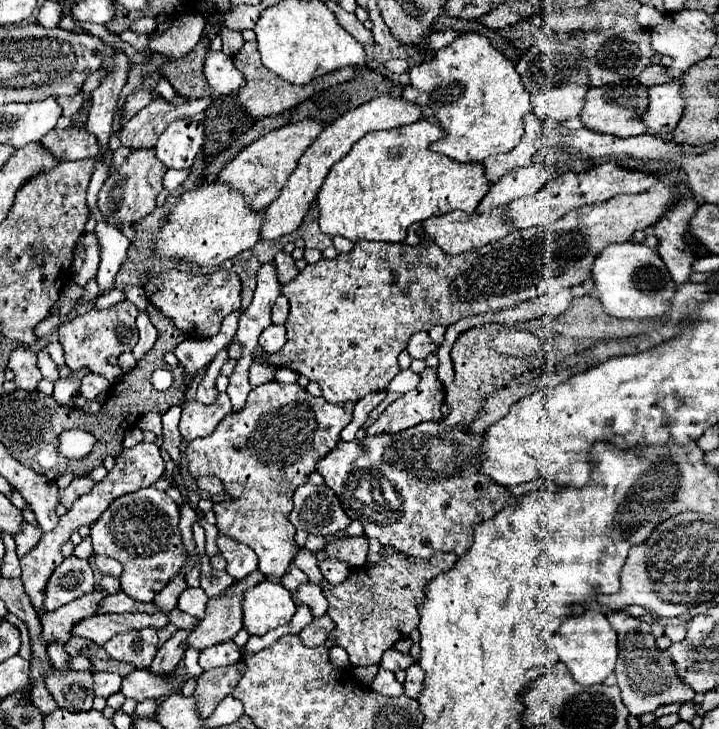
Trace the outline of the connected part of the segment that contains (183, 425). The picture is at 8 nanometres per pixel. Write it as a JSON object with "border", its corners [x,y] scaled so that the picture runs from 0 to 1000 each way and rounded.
{"border":[[[306,539],[295,556],[275,553],[264,547],[253,556],[250,572],[250,597],[256,608],[270,605],[273,599],[289,599],[298,594],[300,583],[323,564],[323,553],[314,539]]]}

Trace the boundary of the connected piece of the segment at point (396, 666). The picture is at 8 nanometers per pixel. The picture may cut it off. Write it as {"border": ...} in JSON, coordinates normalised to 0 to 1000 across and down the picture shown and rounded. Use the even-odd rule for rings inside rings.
{"border":[[[540,890],[529,907],[529,912],[540,920],[556,920],[556,918],[567,918],[570,912],[576,912],[576,901],[570,896],[556,896],[554,890]]]}

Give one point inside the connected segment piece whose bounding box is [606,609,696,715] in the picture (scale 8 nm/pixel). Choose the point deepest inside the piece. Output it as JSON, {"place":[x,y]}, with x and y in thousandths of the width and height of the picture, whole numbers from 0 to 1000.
{"place":[900,933]}

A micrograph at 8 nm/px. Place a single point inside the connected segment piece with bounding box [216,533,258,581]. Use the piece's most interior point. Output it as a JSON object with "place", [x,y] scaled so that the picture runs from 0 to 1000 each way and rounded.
{"place":[335,768]}

